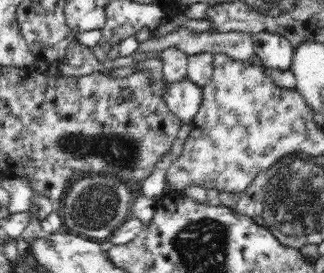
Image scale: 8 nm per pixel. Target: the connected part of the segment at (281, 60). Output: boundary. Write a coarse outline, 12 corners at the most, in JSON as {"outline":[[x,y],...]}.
{"outline":[[253,34],[255,54],[269,68],[290,68],[294,45],[284,34]]}

